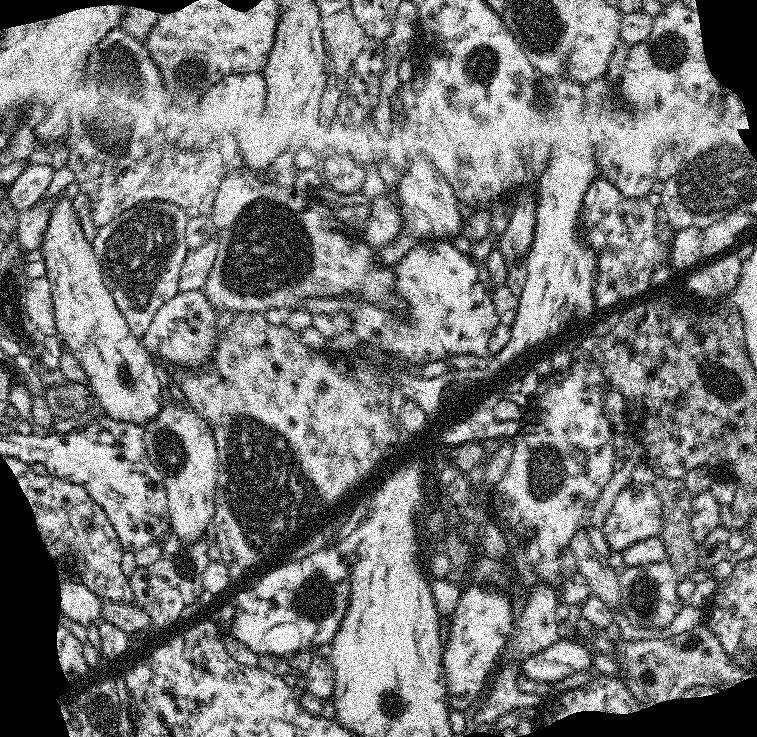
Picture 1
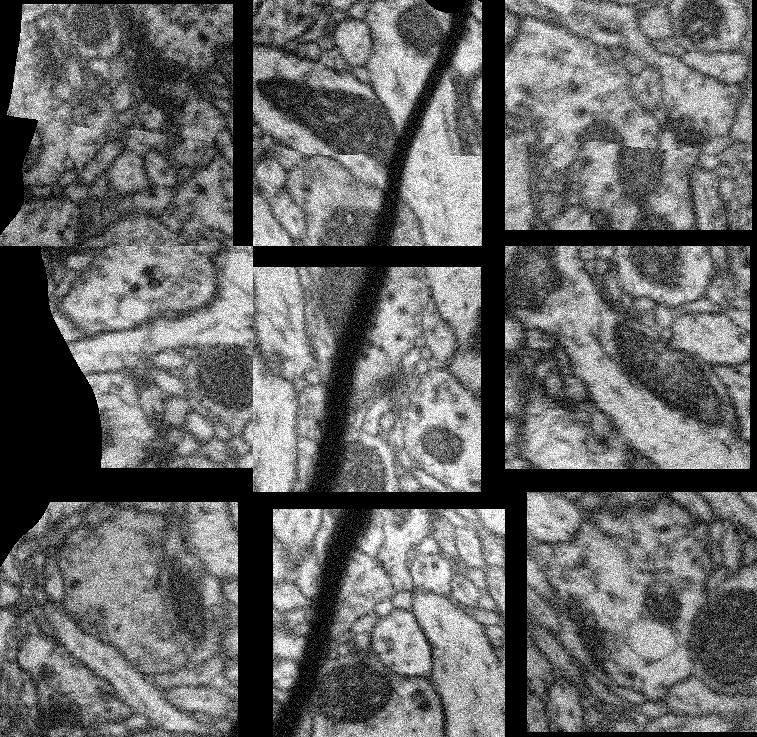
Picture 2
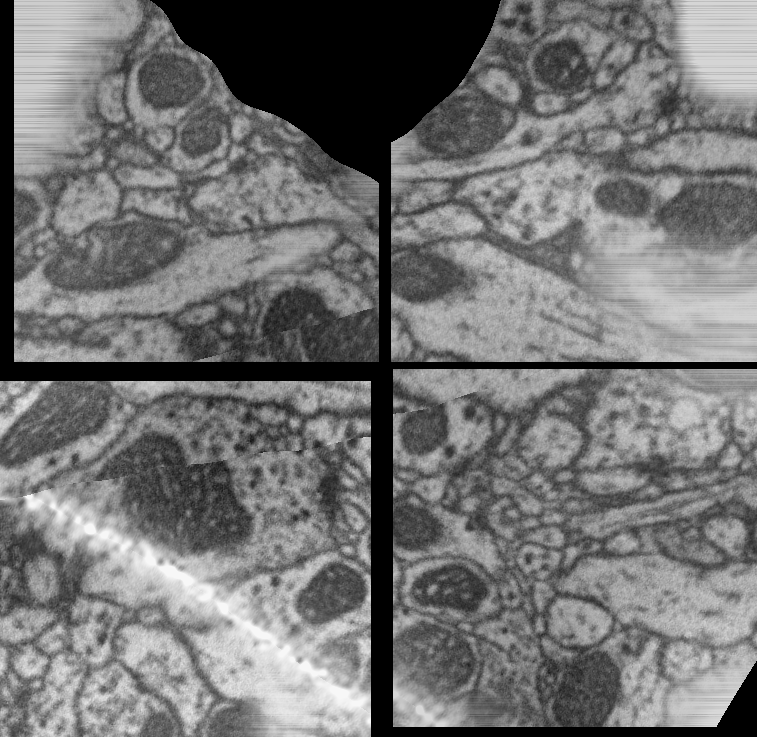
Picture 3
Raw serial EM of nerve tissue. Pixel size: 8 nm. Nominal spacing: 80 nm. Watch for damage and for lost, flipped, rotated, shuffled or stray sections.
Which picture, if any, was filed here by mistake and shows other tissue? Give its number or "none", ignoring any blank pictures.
none

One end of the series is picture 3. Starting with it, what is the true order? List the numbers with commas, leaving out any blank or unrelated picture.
3, 2, 1

